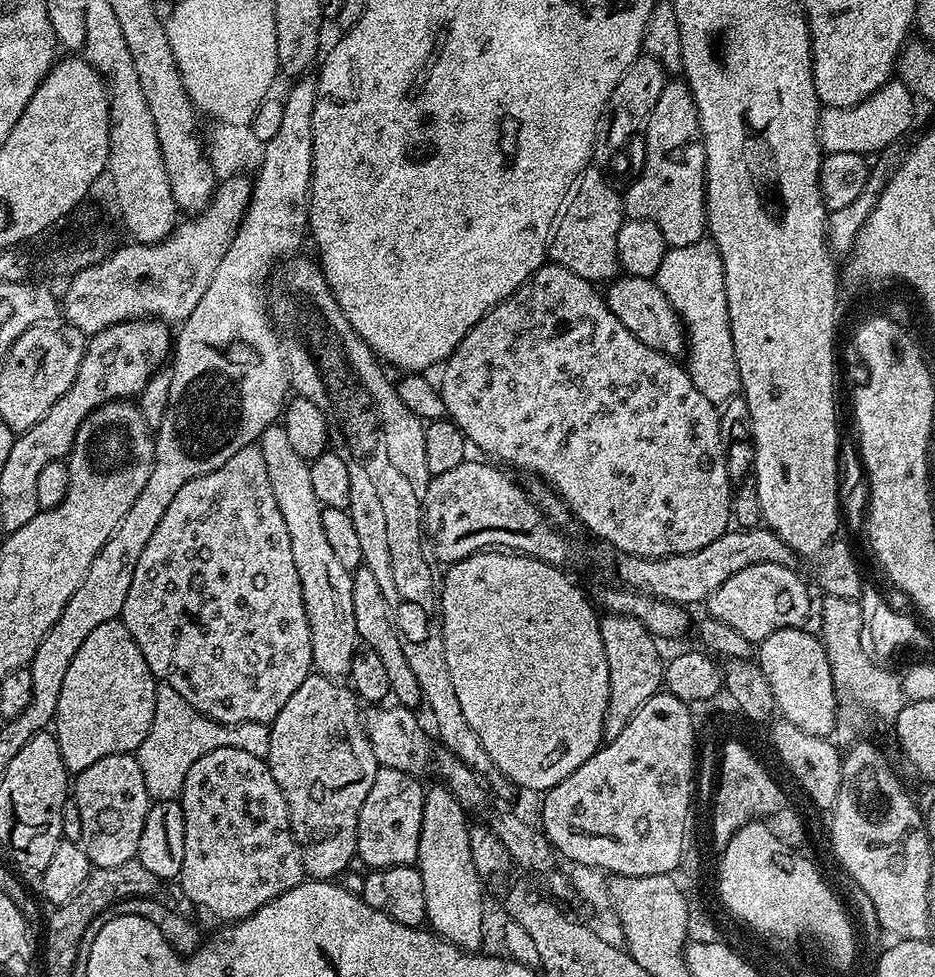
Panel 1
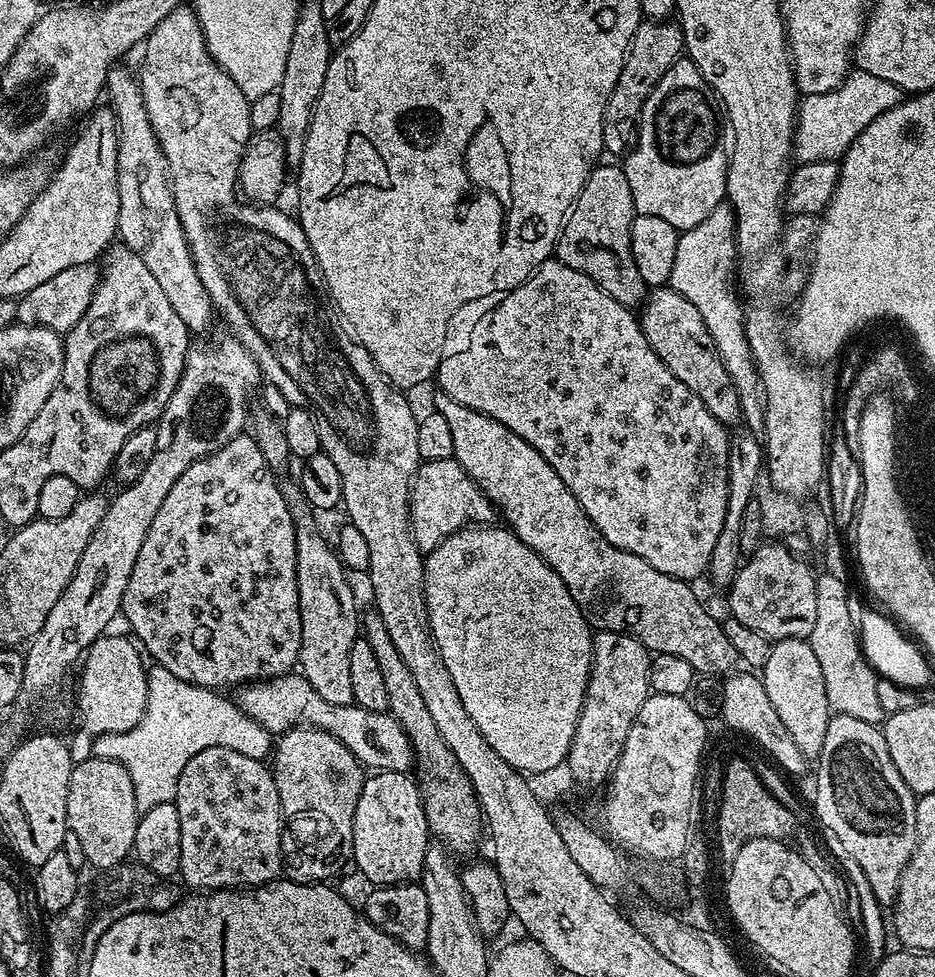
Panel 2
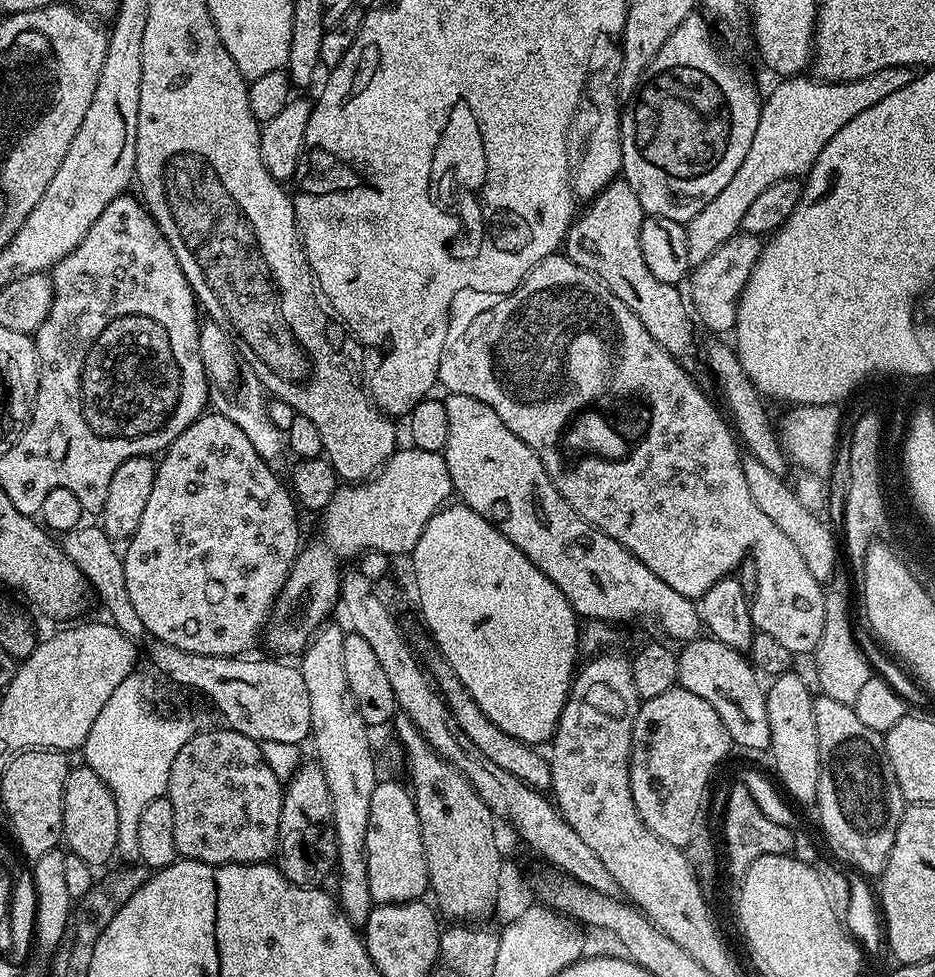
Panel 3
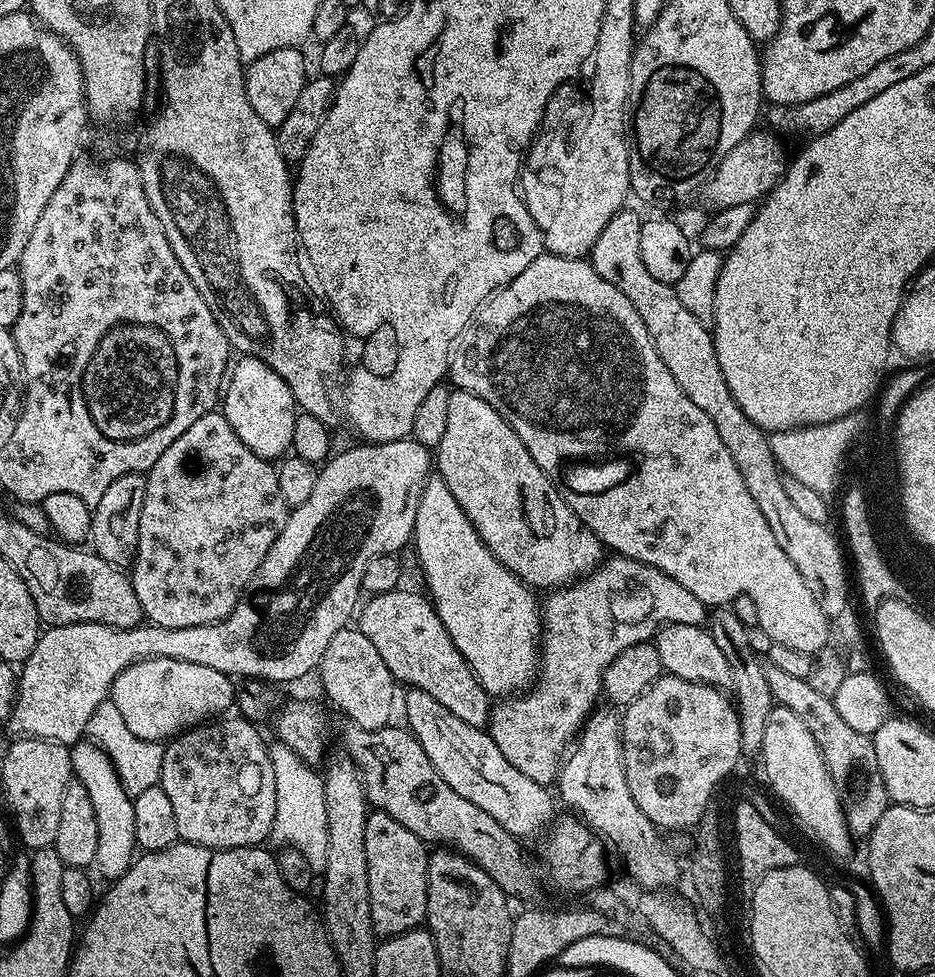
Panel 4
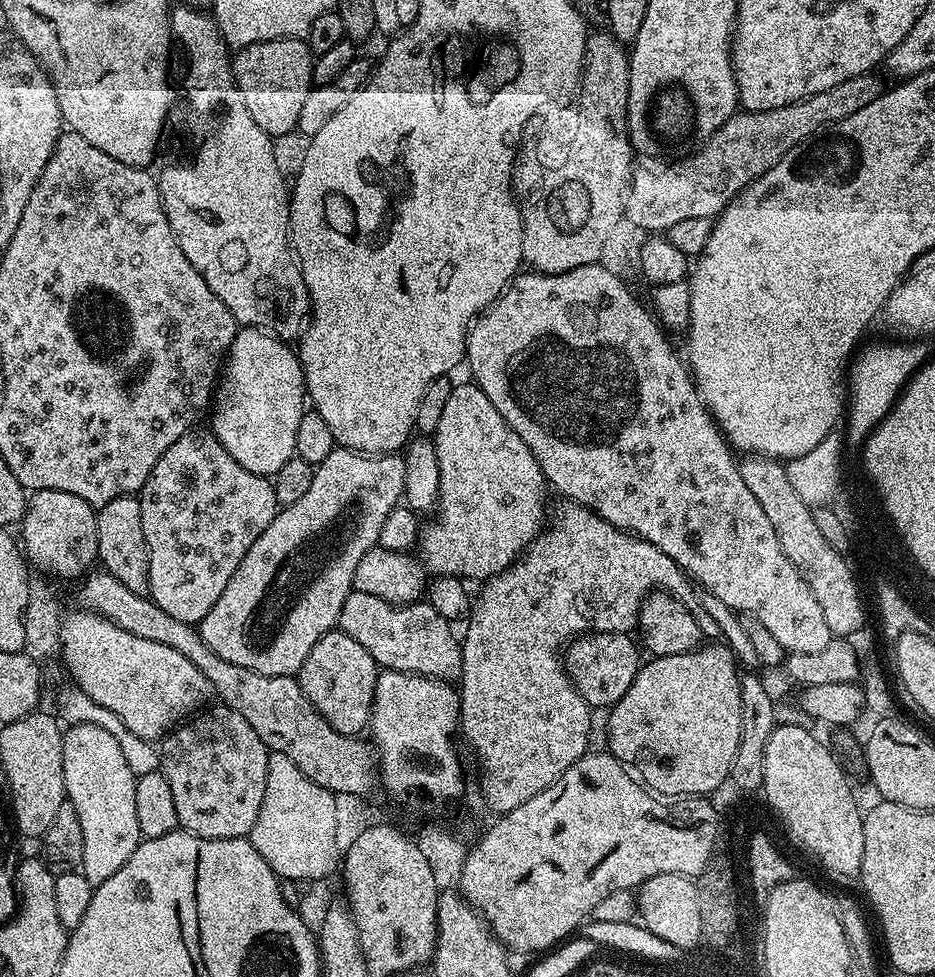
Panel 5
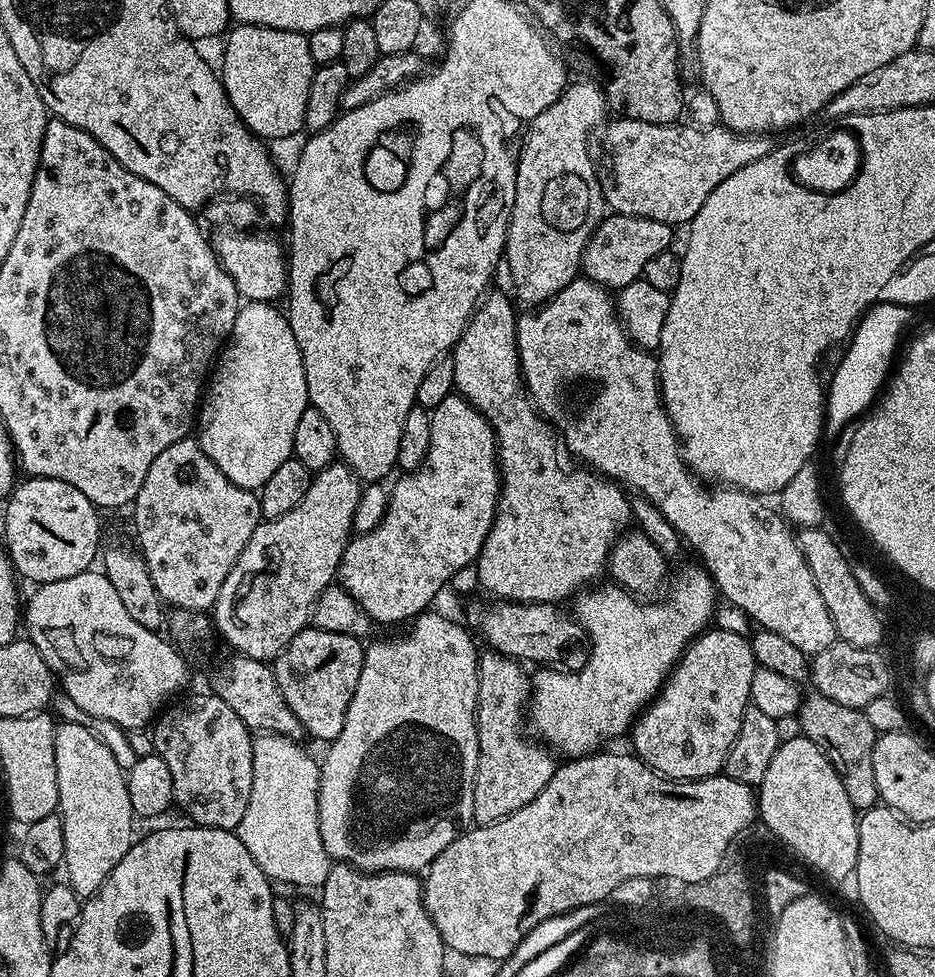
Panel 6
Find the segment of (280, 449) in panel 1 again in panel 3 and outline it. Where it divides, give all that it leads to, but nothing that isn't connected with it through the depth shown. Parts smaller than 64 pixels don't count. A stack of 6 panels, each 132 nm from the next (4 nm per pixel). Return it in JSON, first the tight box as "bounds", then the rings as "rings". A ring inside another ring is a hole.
{"bounds":[298,623,378,926],"rings":[[[332,623],[321,624],[312,635],[308,647],[299,657],[298,667],[306,682],[306,694],[310,694],[310,744],[316,747],[314,760],[324,771],[326,784],[330,786],[332,821],[336,831],[336,868],[340,872],[338,903],[349,922],[363,926],[374,906],[364,851],[366,826],[370,822],[370,794],[374,794],[378,775],[376,760],[372,757],[372,740],[368,737],[370,725],[362,718],[354,694],[350,694],[350,682],[346,682],[346,662],[342,662],[346,632]]]}

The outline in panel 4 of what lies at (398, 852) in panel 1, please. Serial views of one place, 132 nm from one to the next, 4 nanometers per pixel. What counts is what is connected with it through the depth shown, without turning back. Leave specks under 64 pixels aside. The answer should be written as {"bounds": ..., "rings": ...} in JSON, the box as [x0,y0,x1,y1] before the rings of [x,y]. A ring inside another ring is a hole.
{"bounds":[366,811,430,938],"rings":[[[369,811],[366,822],[366,866],[370,882],[370,914],[372,929],[377,937],[387,938],[419,928],[428,919],[428,858],[430,852],[424,841],[419,840],[402,822],[394,822],[390,814]]]}

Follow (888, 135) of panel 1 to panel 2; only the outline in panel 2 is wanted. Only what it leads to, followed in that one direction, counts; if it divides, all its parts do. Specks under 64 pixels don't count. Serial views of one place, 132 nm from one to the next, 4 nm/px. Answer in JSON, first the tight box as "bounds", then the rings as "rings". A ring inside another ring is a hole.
{"bounds":[792,70,901,164],"rings":[[[859,70],[849,71],[846,79],[826,94],[803,97],[796,110],[796,133],[792,139],[795,159],[800,164],[839,161],[844,151],[858,138],[858,134],[862,134],[862,130],[866,130],[866,126],[870,126],[878,114],[894,110],[901,99],[900,88],[894,86],[894,82],[886,82],[886,78],[878,78]]]}

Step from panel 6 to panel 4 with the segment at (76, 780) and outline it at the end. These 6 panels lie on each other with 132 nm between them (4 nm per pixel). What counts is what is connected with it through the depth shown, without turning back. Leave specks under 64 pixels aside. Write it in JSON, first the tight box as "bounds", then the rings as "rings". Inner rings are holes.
{"bounds":[70,738,138,882],"rings":[[[84,738],[71,745],[70,751],[73,777],[80,780],[82,786],[86,786],[86,794],[90,794],[90,802],[94,806],[94,818],[98,821],[98,854],[95,867],[100,868],[105,881],[111,882],[126,874],[138,852],[134,834],[133,797],[128,795],[118,778],[118,770],[97,744]]]}

